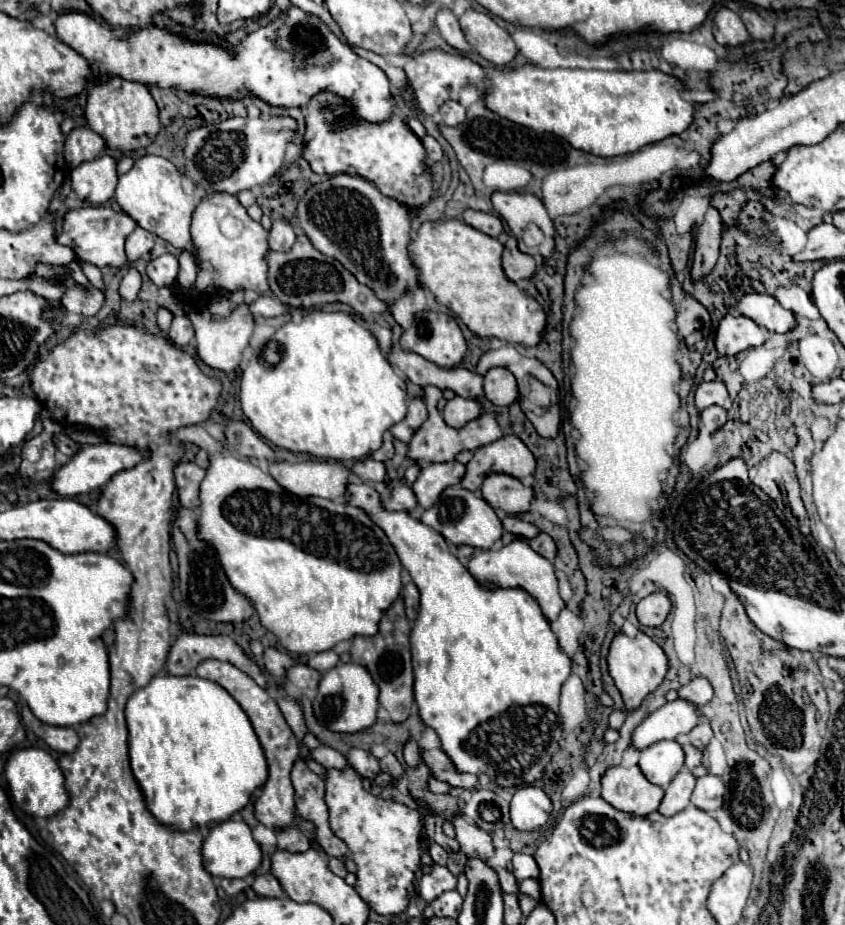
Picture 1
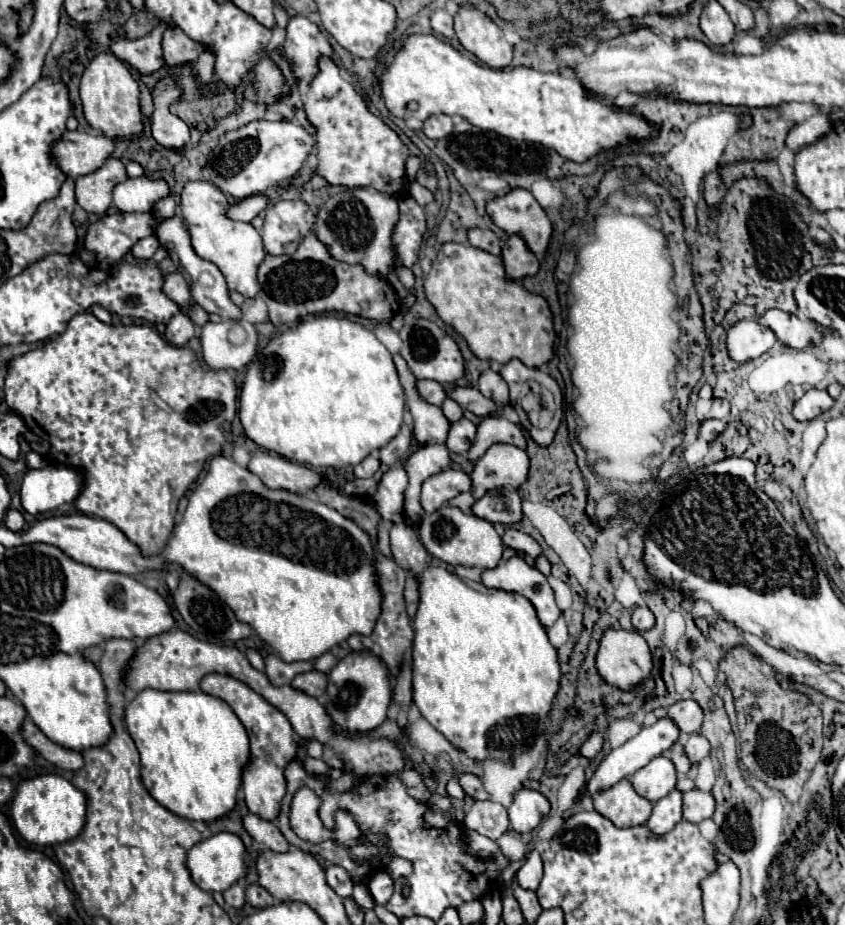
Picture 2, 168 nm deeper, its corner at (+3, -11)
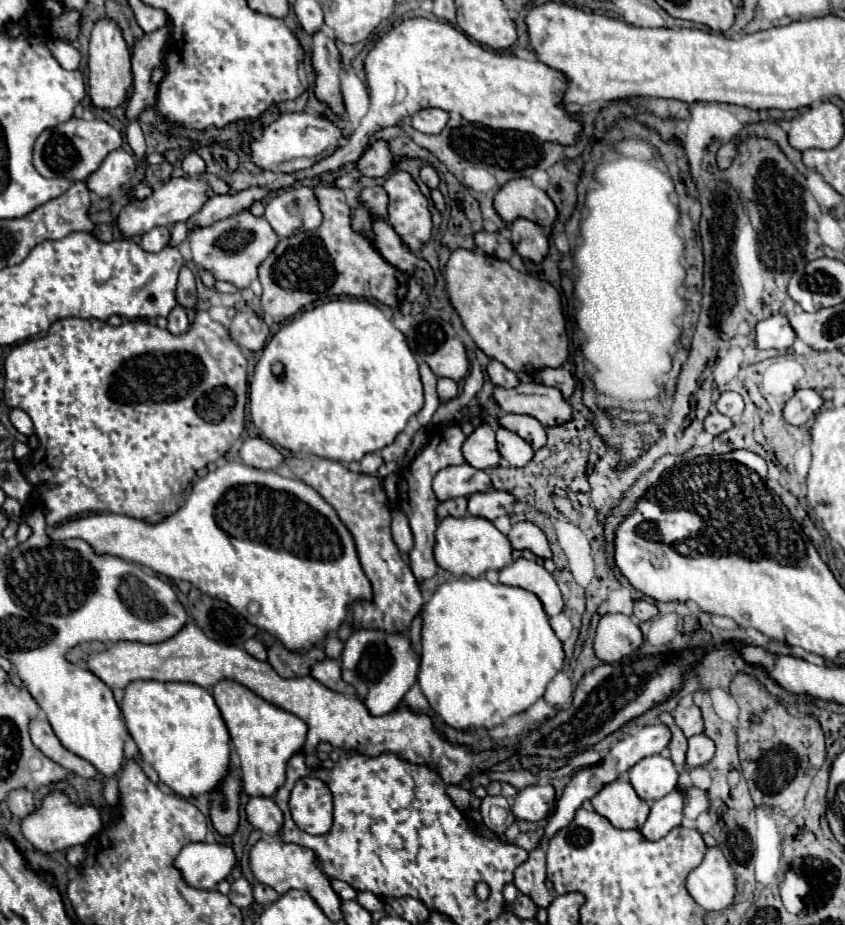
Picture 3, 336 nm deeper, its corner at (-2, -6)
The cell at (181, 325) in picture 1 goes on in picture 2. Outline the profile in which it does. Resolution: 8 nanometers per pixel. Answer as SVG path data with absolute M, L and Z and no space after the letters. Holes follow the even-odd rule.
M178 313L178 315L174 315L174 319L168 321L164 337L170 343L182 347L182 345L186 345L190 341L190 337L194 337L194 323L184 313Z

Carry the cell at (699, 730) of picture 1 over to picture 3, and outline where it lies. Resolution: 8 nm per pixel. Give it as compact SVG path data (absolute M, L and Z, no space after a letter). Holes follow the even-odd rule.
M697 734L689 738L689 750L687 750L687 766L705 766L715 754L715 742L707 738L705 734Z

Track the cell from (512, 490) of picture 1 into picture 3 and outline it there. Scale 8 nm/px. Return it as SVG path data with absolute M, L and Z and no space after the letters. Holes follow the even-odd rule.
M487 490L487 492L477 492L469 496L469 514L495 520L499 516L513 516L515 514L515 496L505 492L505 490Z

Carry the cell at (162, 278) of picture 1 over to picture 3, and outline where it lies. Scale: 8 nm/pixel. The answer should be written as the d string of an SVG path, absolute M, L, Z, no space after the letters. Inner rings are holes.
M183 266L179 272L179 282L177 282L177 302L179 306L191 310L197 304L197 290L195 290L195 276L191 268Z

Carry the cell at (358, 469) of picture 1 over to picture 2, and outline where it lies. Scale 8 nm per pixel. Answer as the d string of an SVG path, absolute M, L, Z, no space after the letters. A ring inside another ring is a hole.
M368 455L362 463L358 463L356 467L354 467L354 475L356 477L372 477L376 471L378 471L378 467L380 467L380 461L376 459L376 457L372 457L372 455Z

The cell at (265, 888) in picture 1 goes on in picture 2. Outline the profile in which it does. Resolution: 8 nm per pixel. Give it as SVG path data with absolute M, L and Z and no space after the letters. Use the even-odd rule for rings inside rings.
M250 885L250 887L246 889L246 901L248 901L252 907L270 907L270 905L276 903L274 897L272 897L266 889L262 889L260 885Z

